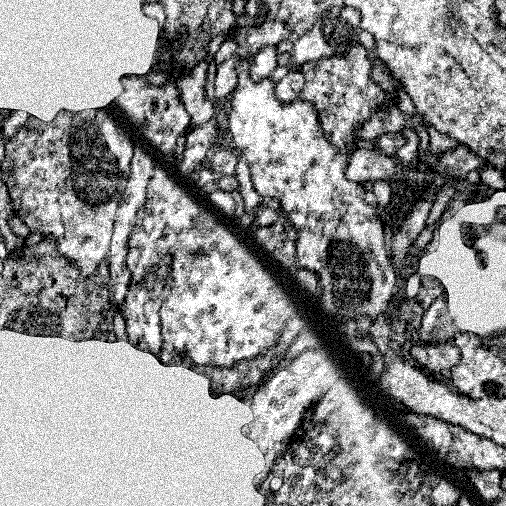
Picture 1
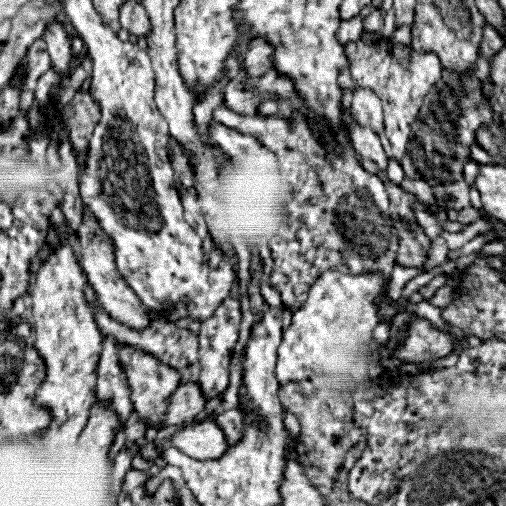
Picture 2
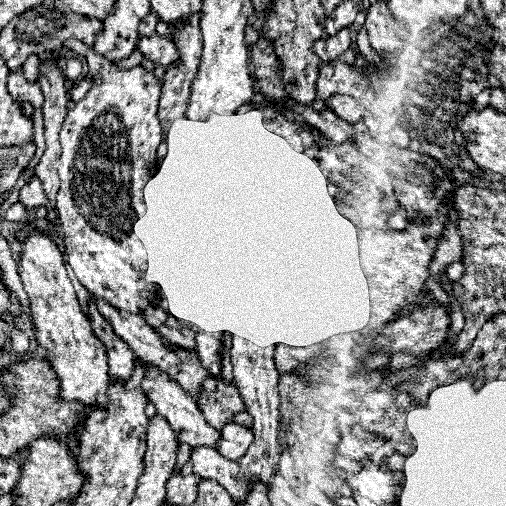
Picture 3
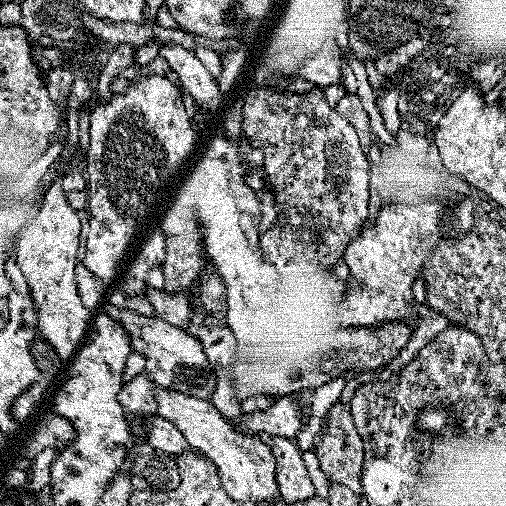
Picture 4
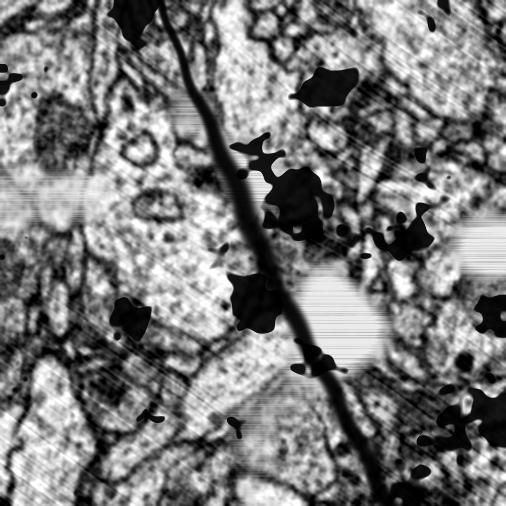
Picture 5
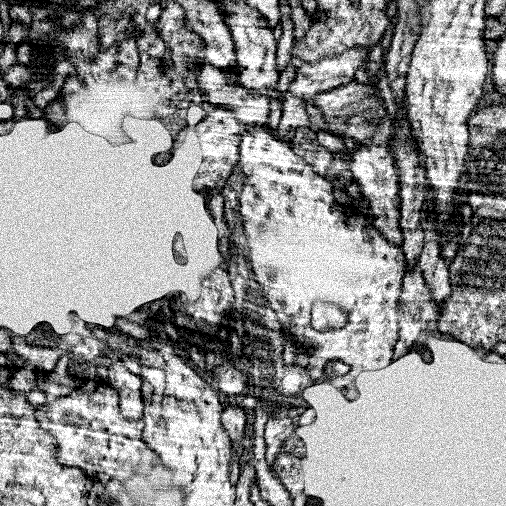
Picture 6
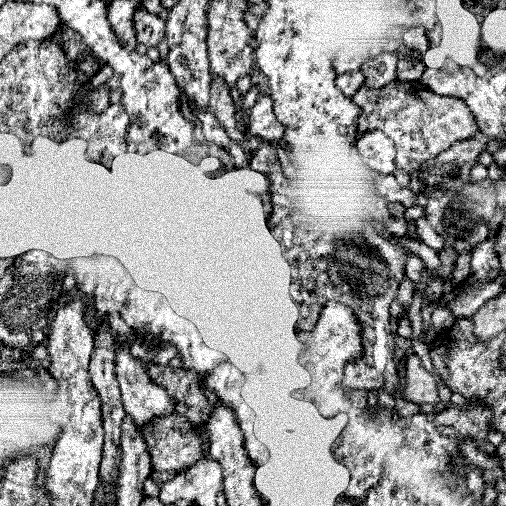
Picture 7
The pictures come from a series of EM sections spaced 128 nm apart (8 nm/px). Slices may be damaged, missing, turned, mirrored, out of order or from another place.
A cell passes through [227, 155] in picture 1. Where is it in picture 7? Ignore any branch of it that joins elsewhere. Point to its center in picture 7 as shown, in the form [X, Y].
[261, 123]

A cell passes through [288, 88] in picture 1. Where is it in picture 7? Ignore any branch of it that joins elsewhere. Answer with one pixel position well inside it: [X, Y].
[349, 83]

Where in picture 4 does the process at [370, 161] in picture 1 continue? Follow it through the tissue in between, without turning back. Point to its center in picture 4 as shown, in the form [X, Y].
[323, 70]

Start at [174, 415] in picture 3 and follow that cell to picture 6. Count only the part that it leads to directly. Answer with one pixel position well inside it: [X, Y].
[371, 165]

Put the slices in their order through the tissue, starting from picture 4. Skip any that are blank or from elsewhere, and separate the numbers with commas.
4, 3, 2, 7, 6, 5, 1

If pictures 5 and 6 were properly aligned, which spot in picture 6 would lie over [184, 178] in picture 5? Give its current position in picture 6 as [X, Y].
[307, 341]

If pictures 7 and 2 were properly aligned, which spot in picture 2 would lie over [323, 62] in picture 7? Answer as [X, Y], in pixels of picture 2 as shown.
[320, 15]

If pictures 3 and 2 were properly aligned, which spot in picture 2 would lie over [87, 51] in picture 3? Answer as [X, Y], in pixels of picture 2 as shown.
[91, 26]

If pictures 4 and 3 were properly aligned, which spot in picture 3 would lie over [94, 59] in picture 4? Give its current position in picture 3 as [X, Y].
[78, 64]

